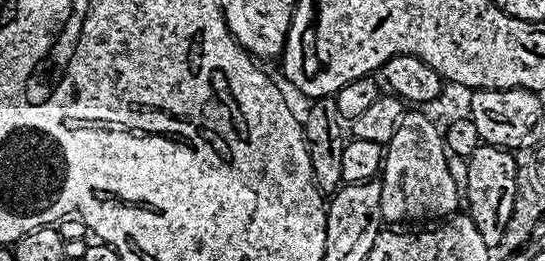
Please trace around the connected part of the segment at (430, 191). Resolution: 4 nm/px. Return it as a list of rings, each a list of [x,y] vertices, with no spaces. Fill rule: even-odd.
[[[407,114],[396,129],[390,143],[384,147],[384,166],[380,172],[382,184],[382,218],[387,224],[398,225],[401,219],[442,221],[453,216],[460,203],[460,184],[452,181],[446,164],[448,152],[443,132],[429,114]]]

